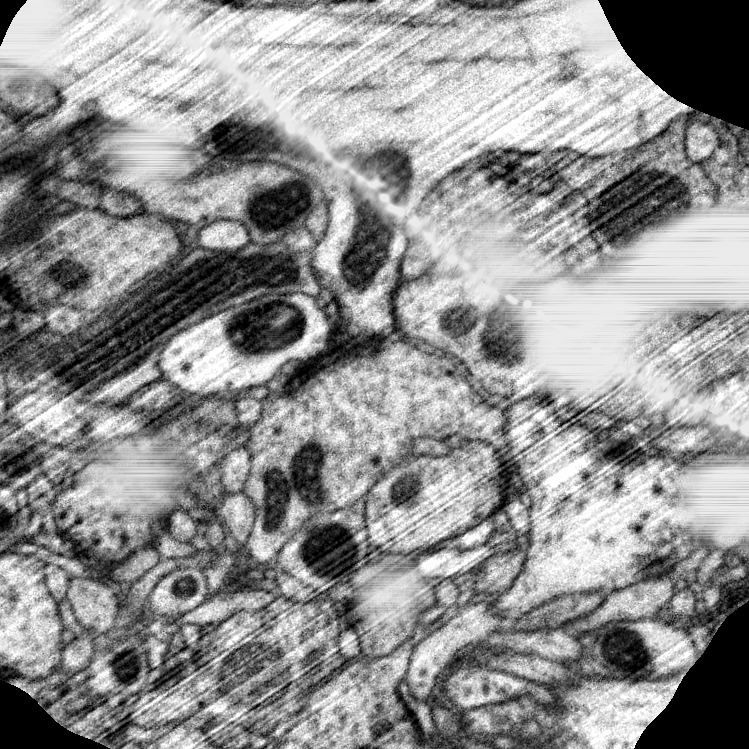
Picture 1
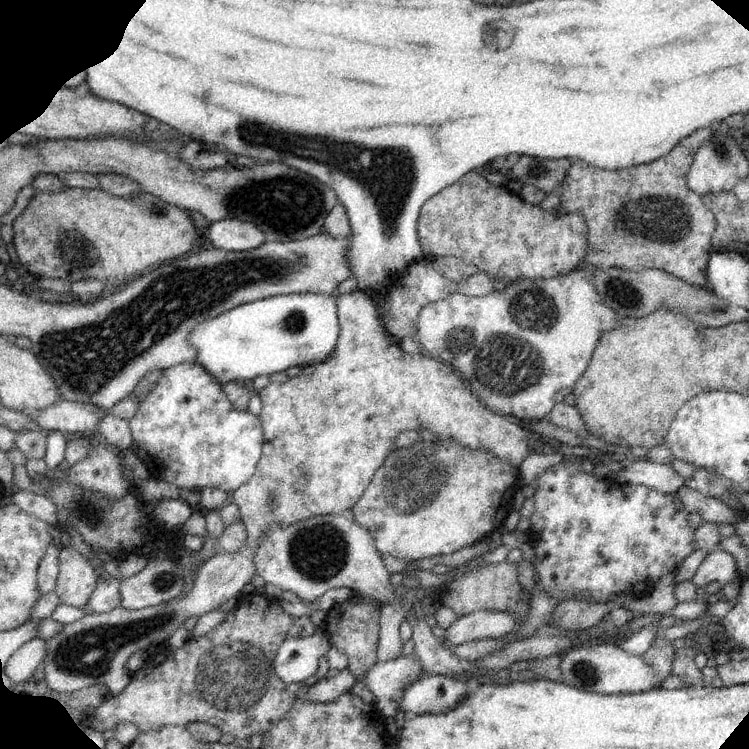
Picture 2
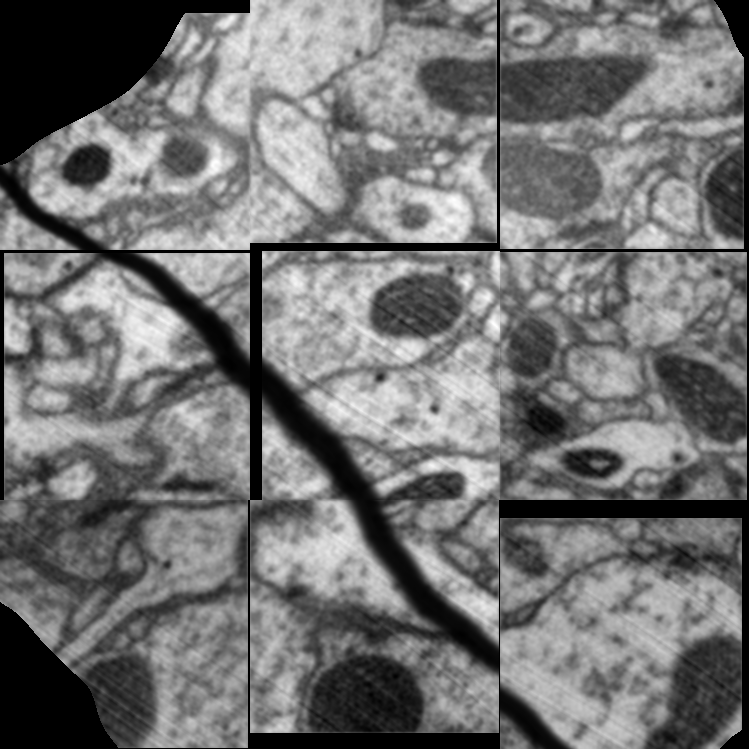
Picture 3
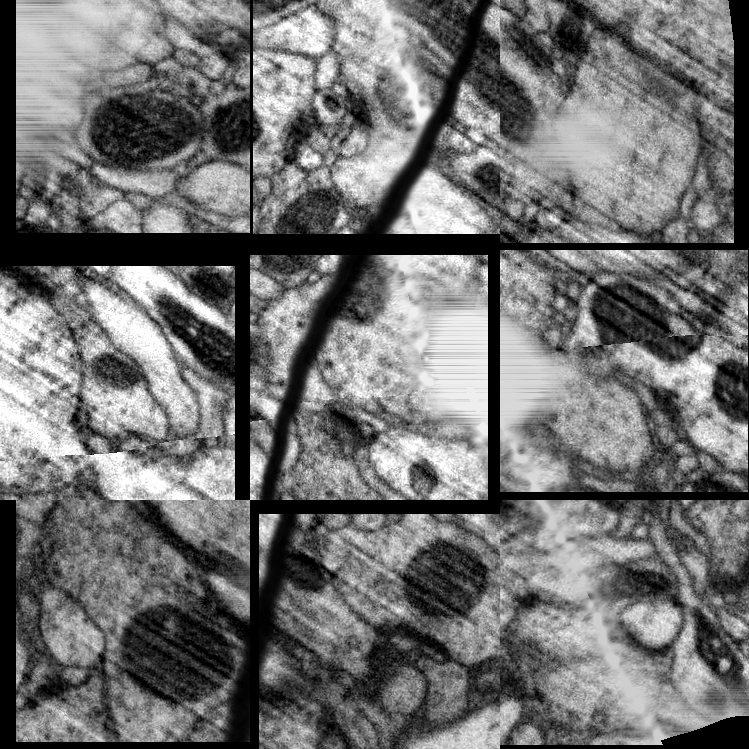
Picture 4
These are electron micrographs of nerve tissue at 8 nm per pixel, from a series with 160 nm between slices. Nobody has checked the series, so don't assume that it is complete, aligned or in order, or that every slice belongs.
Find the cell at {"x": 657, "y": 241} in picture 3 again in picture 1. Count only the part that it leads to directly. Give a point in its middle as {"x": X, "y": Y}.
{"x": 102, "y": 514}

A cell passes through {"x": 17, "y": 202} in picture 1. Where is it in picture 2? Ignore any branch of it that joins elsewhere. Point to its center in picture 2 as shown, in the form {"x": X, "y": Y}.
{"x": 281, "y": 202}

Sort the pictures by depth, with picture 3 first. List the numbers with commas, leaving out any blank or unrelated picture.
3, 4, 1, 2

